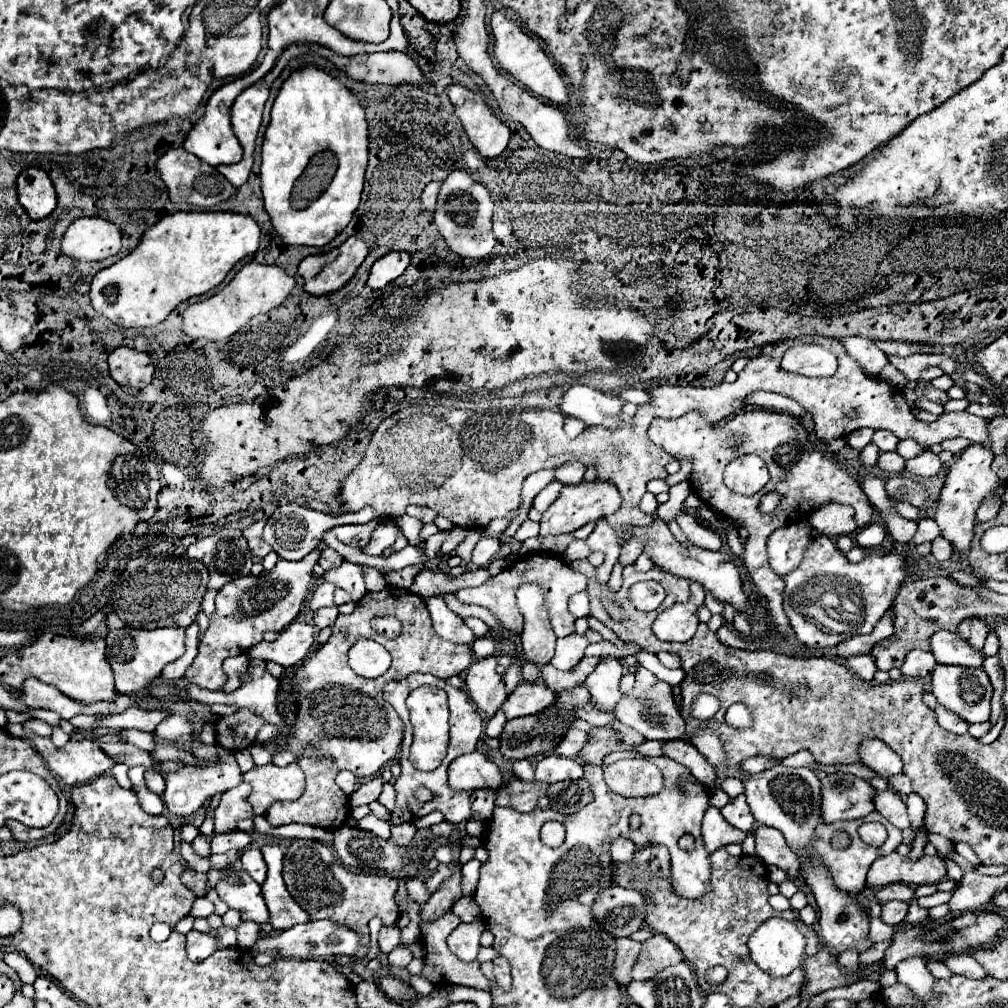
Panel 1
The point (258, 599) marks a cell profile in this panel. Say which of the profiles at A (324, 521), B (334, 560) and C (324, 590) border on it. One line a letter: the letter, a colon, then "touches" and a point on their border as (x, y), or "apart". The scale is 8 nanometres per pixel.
A: touches (300, 558)
B: touches (319, 554)
C: touches (309, 596)

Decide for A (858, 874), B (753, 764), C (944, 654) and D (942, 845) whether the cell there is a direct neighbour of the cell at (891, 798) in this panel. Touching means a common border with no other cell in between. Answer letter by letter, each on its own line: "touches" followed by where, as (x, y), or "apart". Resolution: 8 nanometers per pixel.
A: touches (888, 820)
B: apart
C: apart
D: apart

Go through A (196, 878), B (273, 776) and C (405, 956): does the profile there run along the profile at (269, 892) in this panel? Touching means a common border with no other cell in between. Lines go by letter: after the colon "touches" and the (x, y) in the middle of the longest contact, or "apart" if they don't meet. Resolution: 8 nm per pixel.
A: apart
B: apart
C: apart

